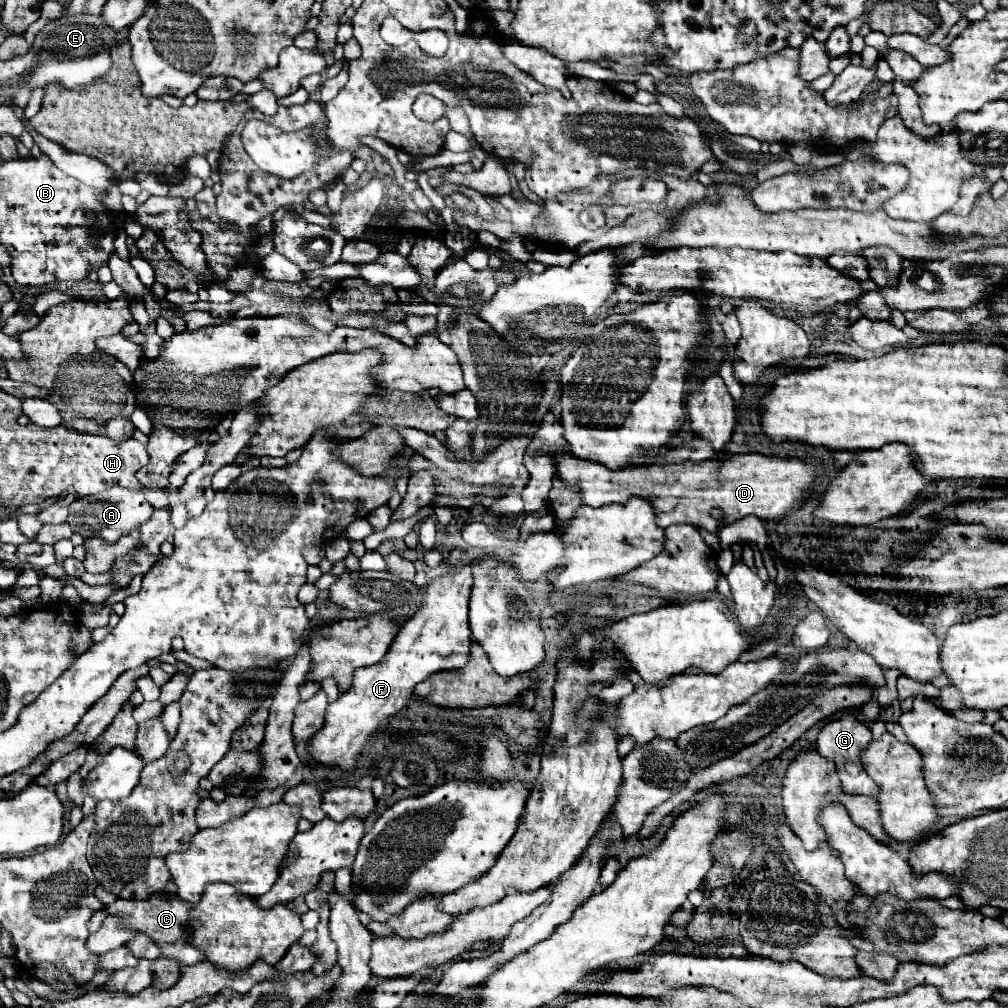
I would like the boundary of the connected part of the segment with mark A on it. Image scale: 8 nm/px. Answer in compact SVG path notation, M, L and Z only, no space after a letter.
M111 488L105 490L103 494L97 496L81 496L77 498L71 506L69 506L69 526L73 532L81 534L83 538L103 538L103 540L111 540L117 542L121 536L127 536L131 530L139 528L141 524L145 524L151 516L153 516L155 508L145 500L145 494L141 488L137 490L127 490L127 488Z

